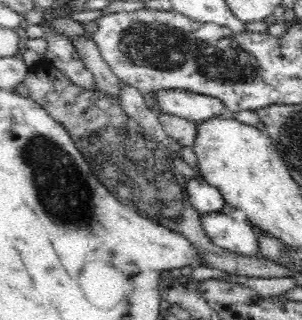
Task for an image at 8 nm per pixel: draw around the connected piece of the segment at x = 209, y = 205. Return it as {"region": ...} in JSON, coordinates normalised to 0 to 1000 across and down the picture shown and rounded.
{"region":[[[646,547],[619,563],[616,600],[632,641],[666,675],[722,666],[748,634],[732,600],[692,578],[666,550]]]}

